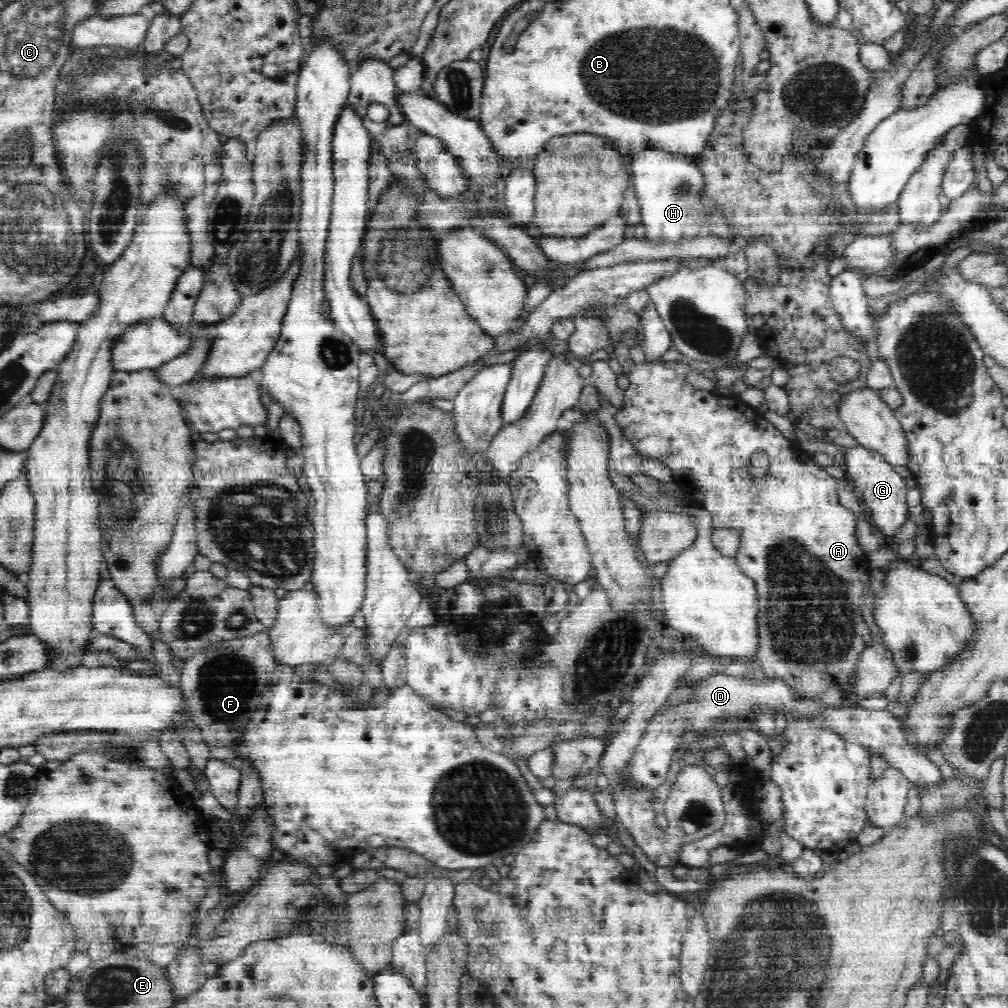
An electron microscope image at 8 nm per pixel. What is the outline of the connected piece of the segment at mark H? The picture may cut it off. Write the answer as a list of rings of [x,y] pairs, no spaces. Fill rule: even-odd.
[[[646,147],[638,154],[630,156],[631,180],[641,212],[639,224],[644,226],[645,238],[652,242],[680,242],[682,238],[698,236],[717,236],[732,238],[732,227],[713,212],[711,204],[699,202],[703,188],[703,176],[694,160],[674,151],[662,151],[656,147]],[[716,213],[714,218],[705,218],[705,214]]]

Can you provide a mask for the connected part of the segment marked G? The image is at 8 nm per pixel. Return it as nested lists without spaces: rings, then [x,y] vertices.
[[[858,445],[842,451],[846,477],[852,483],[854,491],[860,496],[869,521],[887,539],[892,539],[894,534],[900,530],[900,526],[909,519],[909,507],[906,500],[908,490],[904,478],[900,474],[896,474],[894,468],[886,463],[884,458],[866,447]]]

